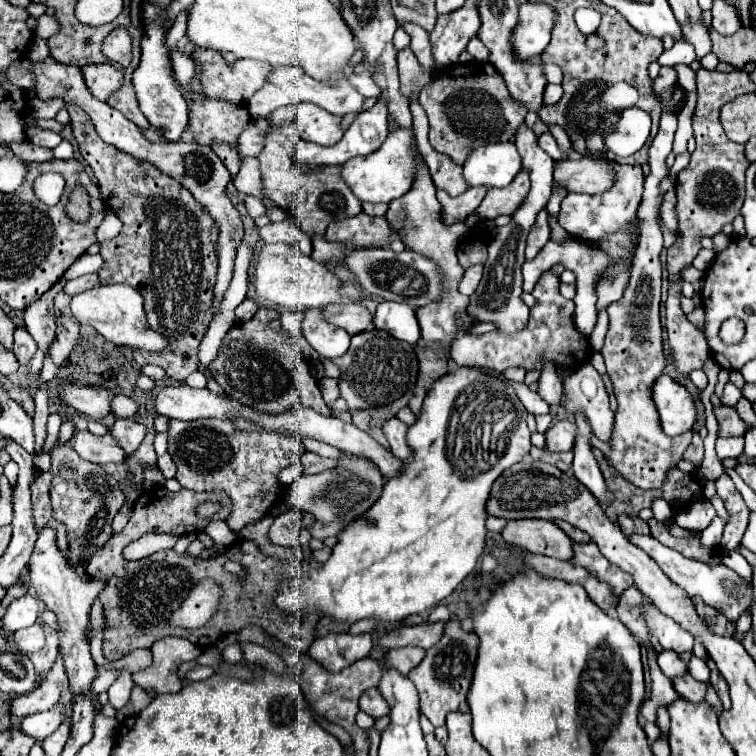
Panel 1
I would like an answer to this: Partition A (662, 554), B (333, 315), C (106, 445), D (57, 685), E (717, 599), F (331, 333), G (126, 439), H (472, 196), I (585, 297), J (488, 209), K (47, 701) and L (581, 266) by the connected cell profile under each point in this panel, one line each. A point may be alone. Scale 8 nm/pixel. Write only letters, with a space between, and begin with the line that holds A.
A E
B
C
D K
F
G
H
I L
J

